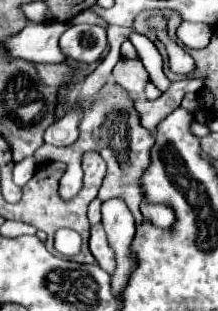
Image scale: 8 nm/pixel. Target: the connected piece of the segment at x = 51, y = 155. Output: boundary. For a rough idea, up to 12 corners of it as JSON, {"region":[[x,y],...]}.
{"region":[[110,82],[66,148],[42,144],[38,162],[94,150],[108,164],[98,198],[120,198],[142,224],[142,174],[154,136],[128,92]]}

